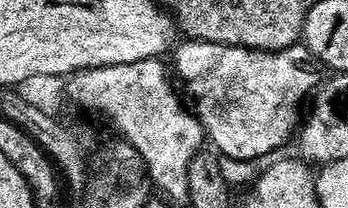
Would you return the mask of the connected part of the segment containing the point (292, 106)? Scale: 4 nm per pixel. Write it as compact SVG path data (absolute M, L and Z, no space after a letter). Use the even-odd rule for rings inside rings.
M199 41L182 43L170 55L175 78L179 82L180 79L184 82L184 87L188 90L189 95L187 98L189 100L192 98L196 102L194 114L204 125L207 142L213 143L217 147L215 150L225 160L260 159L263 155L278 150L288 138L289 142L297 134L302 122L300 106L303 105L304 98L306 98L306 103L309 96L319 88L322 82L322 74L320 75L322 64L303 42L297 41L293 47L287 47L281 51L259 51L249 47Z

